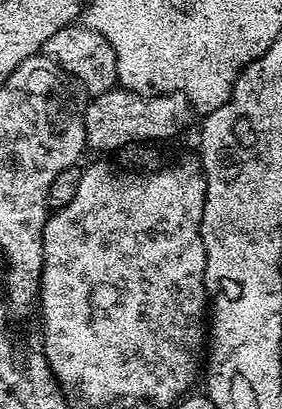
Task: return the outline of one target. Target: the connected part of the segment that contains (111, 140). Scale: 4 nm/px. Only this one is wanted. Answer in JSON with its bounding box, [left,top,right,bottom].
[83,87,193,154]

